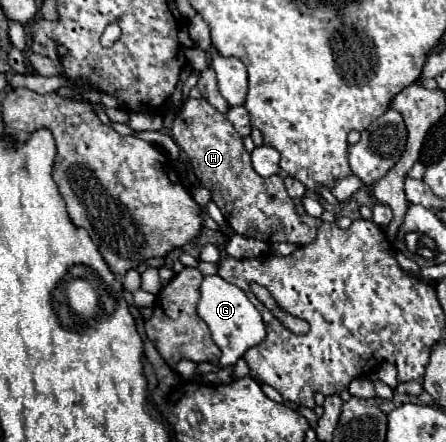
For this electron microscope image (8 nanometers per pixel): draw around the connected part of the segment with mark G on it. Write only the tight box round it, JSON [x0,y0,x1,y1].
[198,274,266,368]

